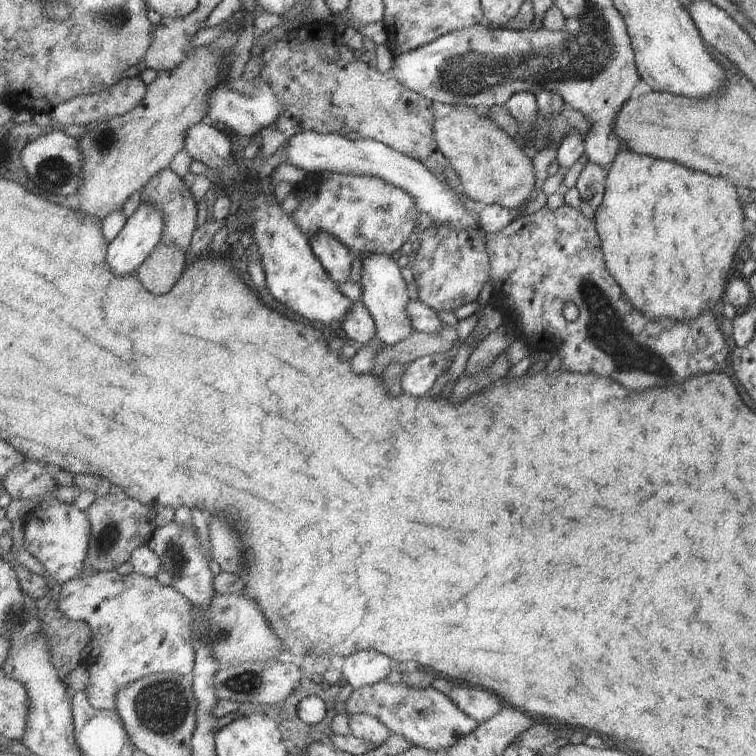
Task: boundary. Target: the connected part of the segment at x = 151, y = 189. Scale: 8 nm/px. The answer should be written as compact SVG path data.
M170 168L164 169L141 190L140 198L143 203L155 203L163 209L166 227L161 243L177 245L184 253L188 254L191 238L197 228L197 206L193 194L185 188L181 177Z

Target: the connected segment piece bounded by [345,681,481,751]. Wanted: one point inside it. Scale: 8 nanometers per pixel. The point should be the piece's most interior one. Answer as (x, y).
(429, 719)

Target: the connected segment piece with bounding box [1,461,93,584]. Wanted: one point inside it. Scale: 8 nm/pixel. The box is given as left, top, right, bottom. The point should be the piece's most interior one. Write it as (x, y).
(58, 534)

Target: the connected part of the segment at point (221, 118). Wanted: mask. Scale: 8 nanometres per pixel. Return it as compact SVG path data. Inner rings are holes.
M261 77L231 79L229 82L221 83L208 95L208 121L222 122L229 126L235 133L254 139L263 129L277 124L277 120L286 112L282 106L278 92L265 79Z

